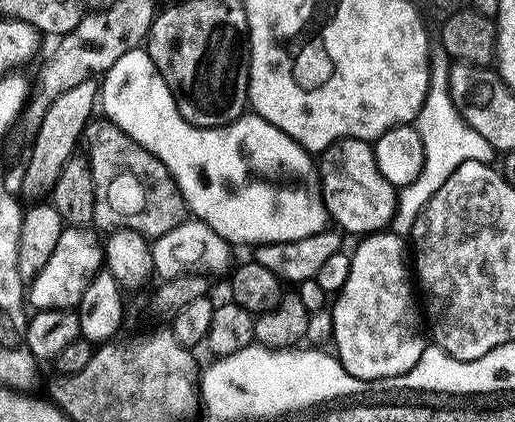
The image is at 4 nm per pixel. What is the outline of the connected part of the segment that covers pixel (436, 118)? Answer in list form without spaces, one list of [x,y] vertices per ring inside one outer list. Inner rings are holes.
[[[431,58],[428,93],[424,97],[416,120],[420,141],[424,141],[424,169],[420,169],[420,177],[416,177],[412,185],[398,191],[398,211],[394,215],[392,231],[393,234],[403,237],[409,236],[420,209],[430,200],[432,193],[436,193],[436,189],[440,189],[440,185],[448,181],[448,177],[460,164],[473,159],[481,163],[493,164],[496,158],[494,147],[488,145],[488,141],[484,141],[484,137],[480,137],[480,133],[476,133],[460,117],[450,96],[450,67],[447,60],[442,59]]]

